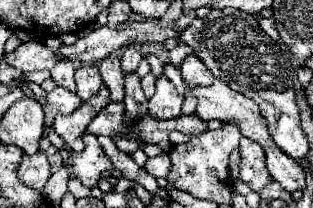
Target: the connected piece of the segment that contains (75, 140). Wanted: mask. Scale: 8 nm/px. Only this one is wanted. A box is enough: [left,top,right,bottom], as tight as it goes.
[55,85,109,151]

